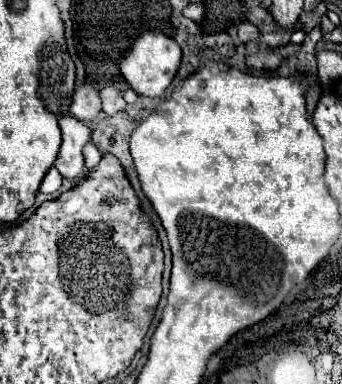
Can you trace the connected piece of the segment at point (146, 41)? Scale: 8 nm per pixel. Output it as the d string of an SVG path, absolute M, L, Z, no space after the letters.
M144 32L142 36L138 36L138 40L134 40L134 48L130 48L126 60L122 60L120 74L136 94L146 98L160 98L170 86L180 66L180 58L182 58L182 50L170 36L162 32Z

